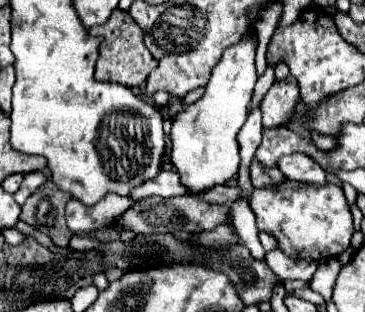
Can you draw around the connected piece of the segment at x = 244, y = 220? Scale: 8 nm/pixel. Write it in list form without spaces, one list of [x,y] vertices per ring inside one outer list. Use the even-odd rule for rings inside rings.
[[[246,198],[236,200],[230,206],[232,212],[232,226],[236,230],[236,234],[242,238],[242,244],[250,250],[252,258],[256,260],[264,260],[264,248],[258,240],[258,228],[256,228],[256,220],[254,220],[254,212],[250,212],[250,206],[246,204]]]

